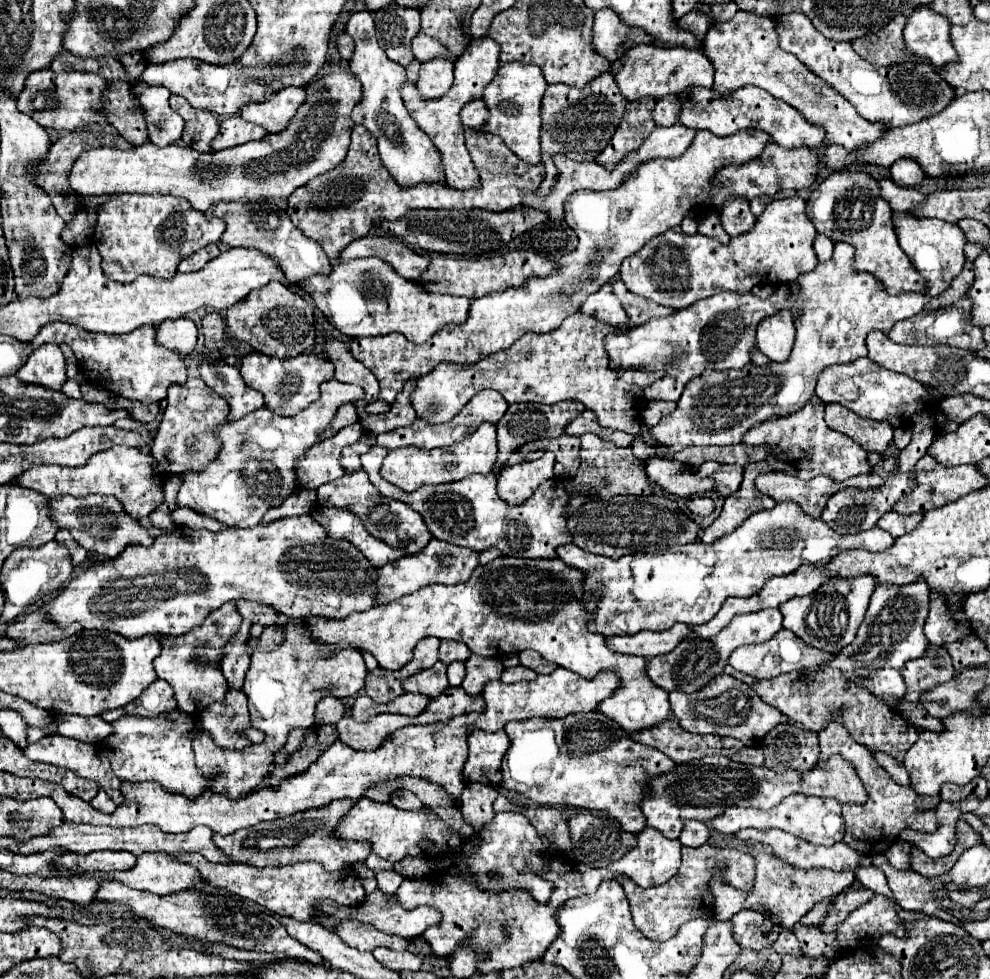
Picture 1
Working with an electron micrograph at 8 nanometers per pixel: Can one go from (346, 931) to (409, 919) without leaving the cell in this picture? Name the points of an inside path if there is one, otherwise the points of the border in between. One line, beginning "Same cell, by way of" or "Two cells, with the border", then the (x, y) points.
Two cells, with the border (334, 931), (336, 924), (340, 920), (353, 918), (363, 923), (372, 924), (374, 928), (386, 934), (401, 936), (407, 939)

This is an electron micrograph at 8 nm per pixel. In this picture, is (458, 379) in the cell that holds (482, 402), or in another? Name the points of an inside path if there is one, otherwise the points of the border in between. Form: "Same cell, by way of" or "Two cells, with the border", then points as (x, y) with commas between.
Two cells, with the border (417, 417), (434, 424), (447, 422), (464, 408), (472, 399), (472, 396), (485, 389), (496, 390), (496, 392), (504, 396), (509, 404)

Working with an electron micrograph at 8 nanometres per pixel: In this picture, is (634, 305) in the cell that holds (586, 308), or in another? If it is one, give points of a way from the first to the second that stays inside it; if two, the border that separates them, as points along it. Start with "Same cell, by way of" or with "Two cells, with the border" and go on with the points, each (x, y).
Two cells, with the border (611, 284), (613, 291), (623, 304), (624, 310), (628, 313), (630, 327)

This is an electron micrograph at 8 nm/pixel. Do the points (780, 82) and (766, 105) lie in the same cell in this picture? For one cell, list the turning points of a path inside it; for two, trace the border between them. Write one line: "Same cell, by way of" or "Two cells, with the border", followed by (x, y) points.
Two cells, with the border (731, 93), (748, 86), (757, 86), (769, 92), (774, 98), (797, 108), (808, 122), (824, 127), (826, 131), (826, 144)

